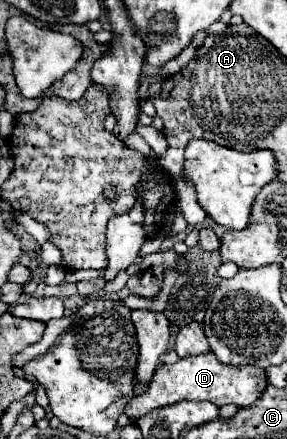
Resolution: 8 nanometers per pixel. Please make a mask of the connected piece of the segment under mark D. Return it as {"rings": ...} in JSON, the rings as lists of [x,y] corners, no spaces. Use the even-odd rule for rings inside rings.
{"rings":[[[201,353],[195,357],[185,357],[179,359],[173,365],[159,365],[153,373],[153,381],[149,383],[147,391],[143,391],[141,395],[133,397],[127,407],[125,407],[125,415],[135,423],[141,415],[149,413],[151,409],[157,407],[165,407],[165,405],[173,405],[179,401],[211,401],[215,405],[237,405],[239,409],[253,405],[261,393],[267,387],[267,377],[263,369],[257,367],[241,367],[241,369],[229,369],[225,365],[221,365],[213,353]]]}

